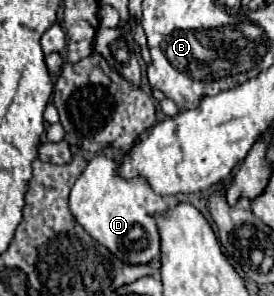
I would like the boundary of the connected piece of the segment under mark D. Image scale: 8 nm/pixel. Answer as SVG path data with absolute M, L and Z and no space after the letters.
M102 155L94 157L70 191L70 213L90 237L104 245L112 255L120 255L122 263L152 263L160 257L160 235L152 215L166 211L168 203L164 197L156 195L142 177L126 181L116 175L116 169L118 163L114 159Z

